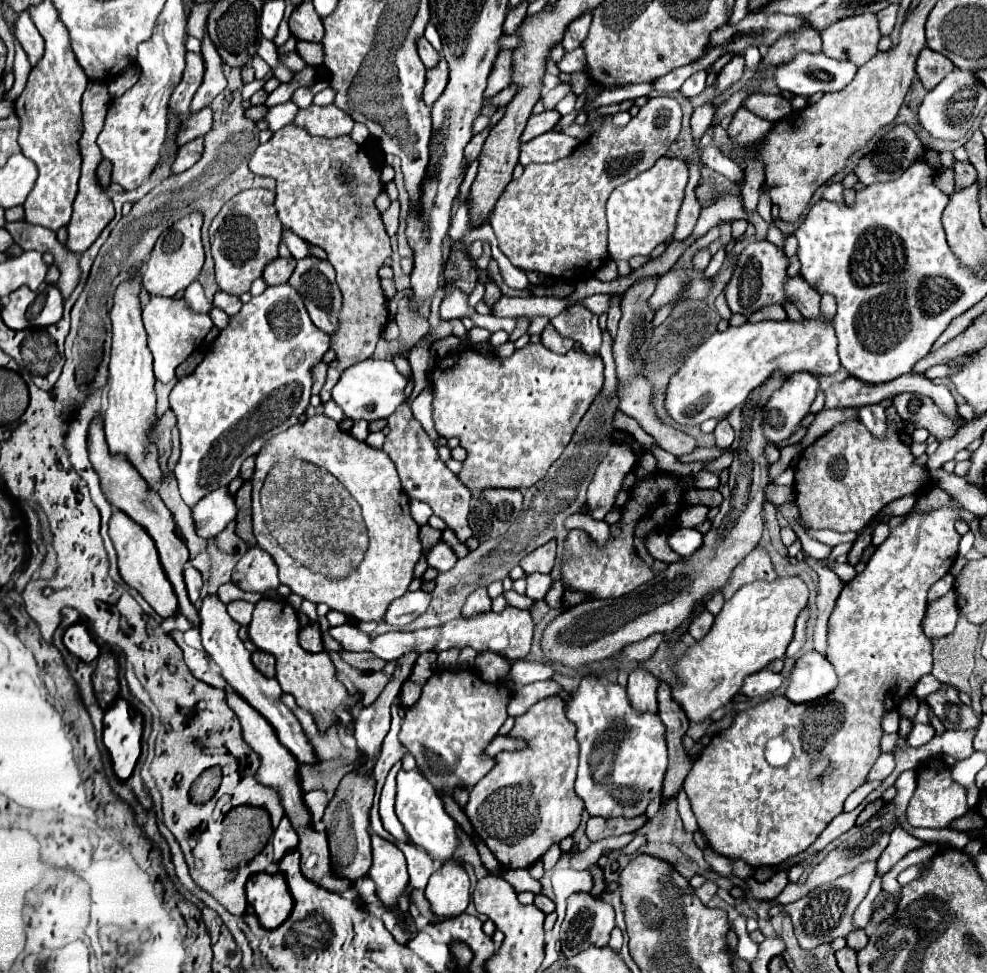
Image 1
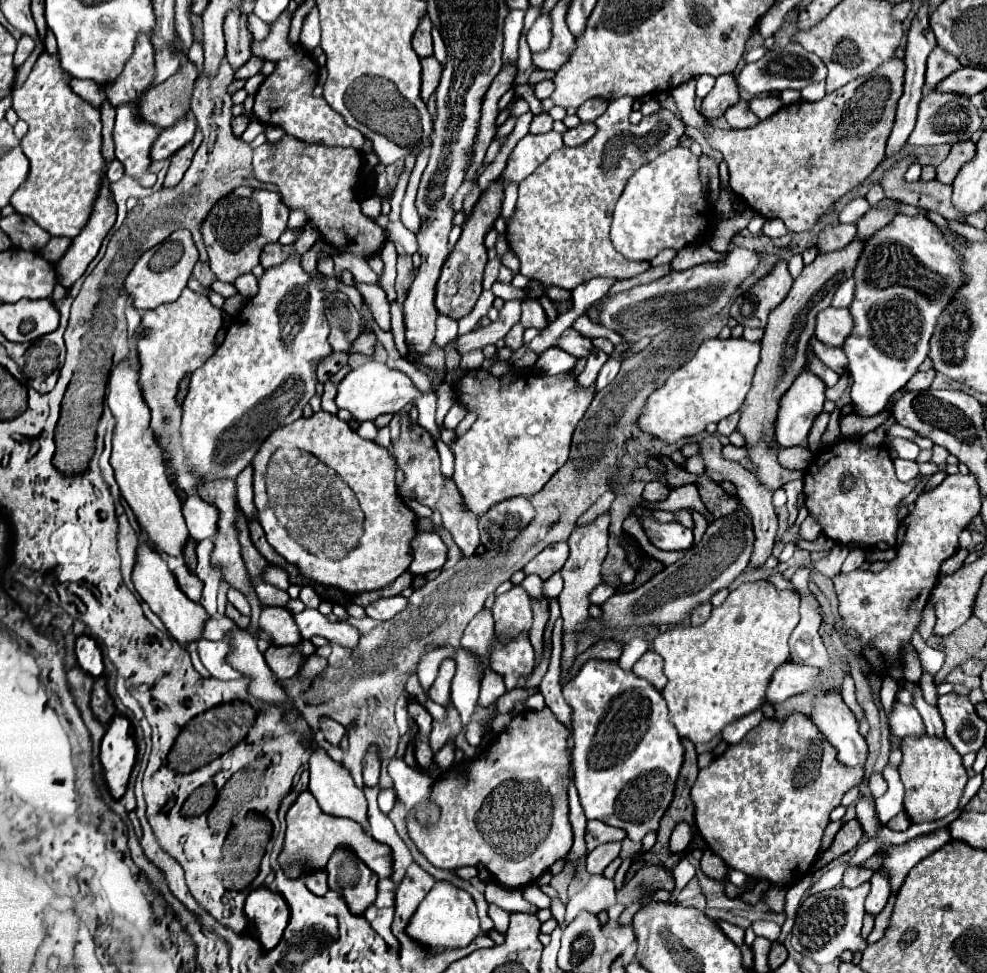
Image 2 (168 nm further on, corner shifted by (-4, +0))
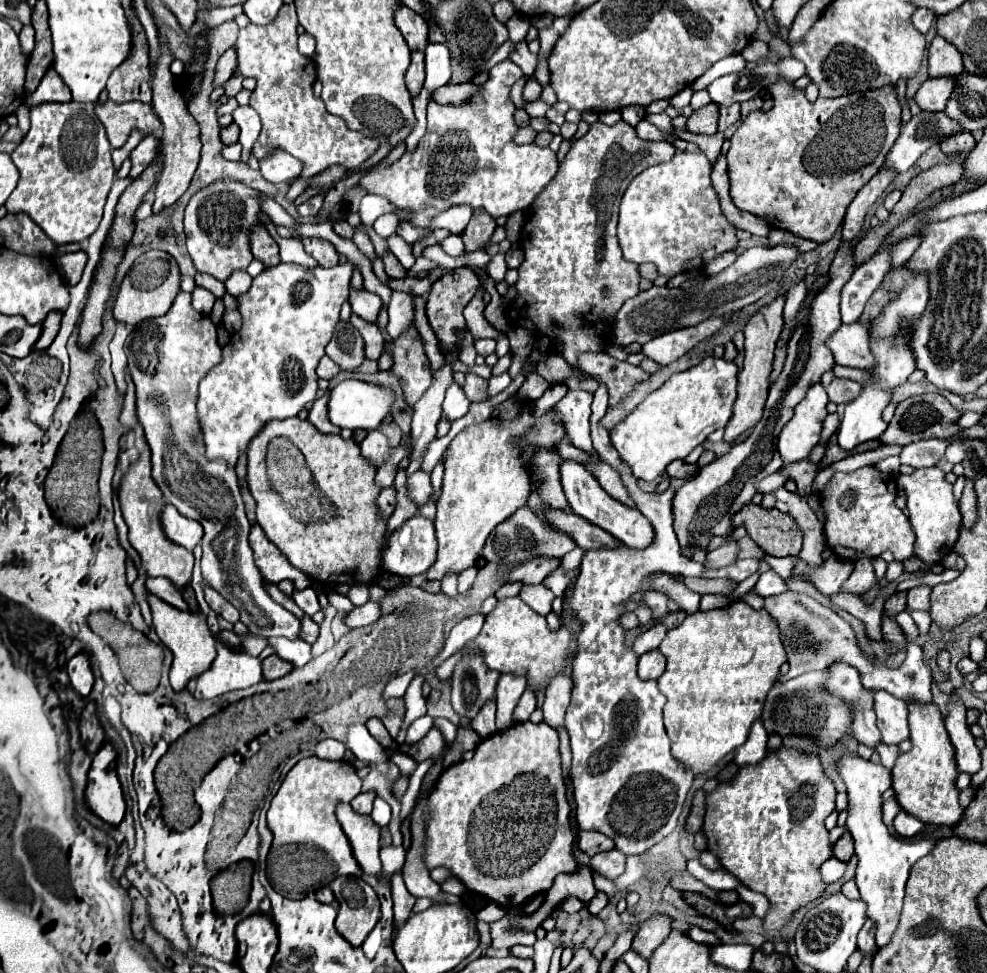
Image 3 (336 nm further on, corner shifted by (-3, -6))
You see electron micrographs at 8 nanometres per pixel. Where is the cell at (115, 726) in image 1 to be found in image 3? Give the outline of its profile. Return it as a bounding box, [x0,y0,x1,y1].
[86,744,124,826]

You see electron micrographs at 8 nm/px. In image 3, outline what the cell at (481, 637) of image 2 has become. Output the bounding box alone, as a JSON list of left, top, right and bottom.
[452,656,500,718]

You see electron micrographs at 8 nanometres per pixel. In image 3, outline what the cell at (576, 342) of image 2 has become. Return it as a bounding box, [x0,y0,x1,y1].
[578,352,650,408]

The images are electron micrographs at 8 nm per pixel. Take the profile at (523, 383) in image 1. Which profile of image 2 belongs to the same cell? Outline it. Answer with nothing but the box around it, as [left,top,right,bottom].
[451,368,595,516]

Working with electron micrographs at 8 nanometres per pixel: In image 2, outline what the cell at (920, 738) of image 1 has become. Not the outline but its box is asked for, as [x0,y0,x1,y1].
[889,702,925,738]

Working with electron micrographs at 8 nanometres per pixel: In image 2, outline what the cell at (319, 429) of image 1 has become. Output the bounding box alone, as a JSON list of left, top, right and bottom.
[253,412,417,594]

